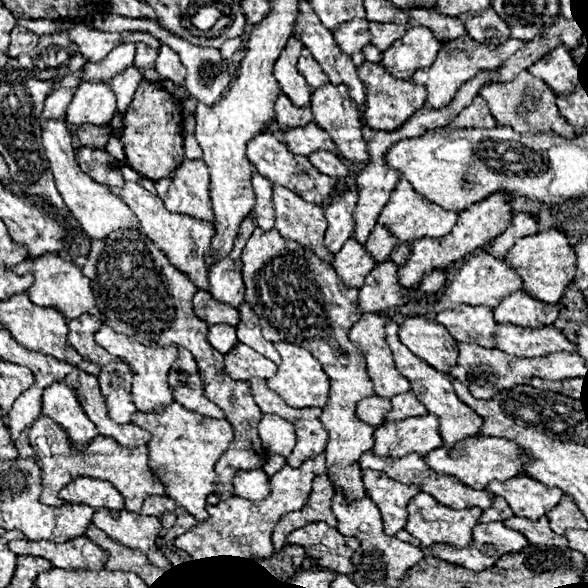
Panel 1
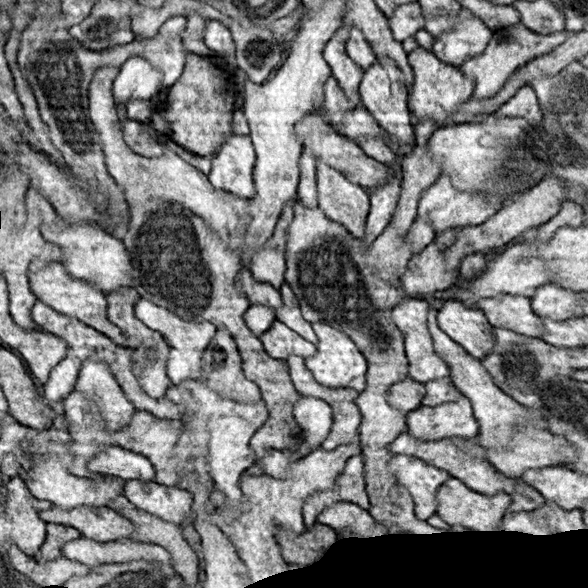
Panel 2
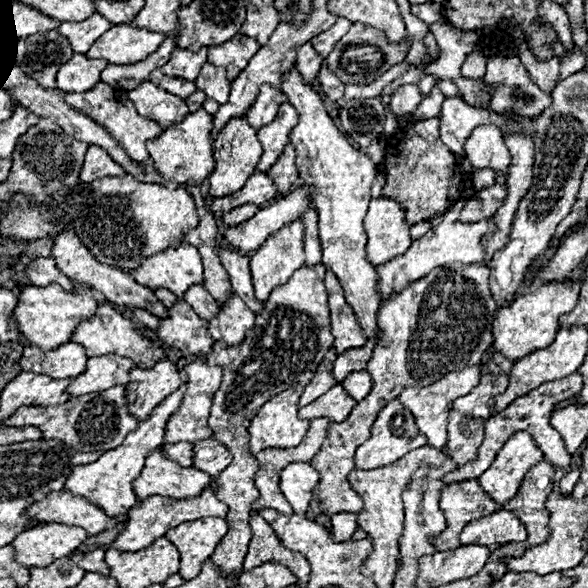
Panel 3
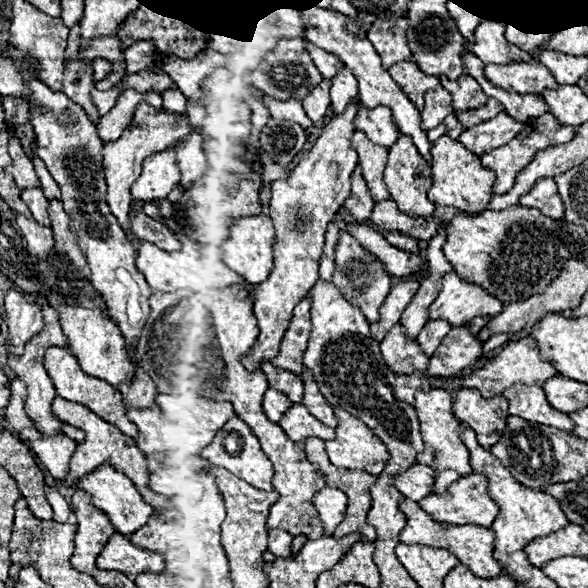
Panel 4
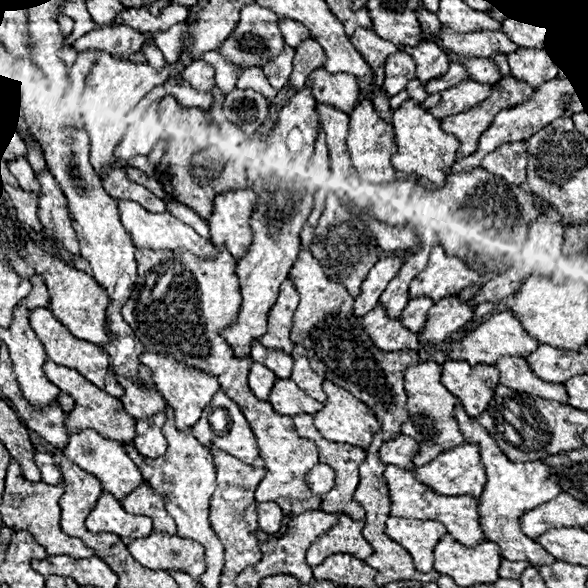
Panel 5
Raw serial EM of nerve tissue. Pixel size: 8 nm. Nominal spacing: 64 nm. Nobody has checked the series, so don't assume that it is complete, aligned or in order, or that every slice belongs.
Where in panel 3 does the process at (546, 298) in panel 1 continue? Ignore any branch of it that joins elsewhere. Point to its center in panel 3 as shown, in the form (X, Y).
(46, 317)

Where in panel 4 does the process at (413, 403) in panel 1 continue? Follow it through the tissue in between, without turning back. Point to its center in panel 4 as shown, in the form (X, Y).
(444, 480)

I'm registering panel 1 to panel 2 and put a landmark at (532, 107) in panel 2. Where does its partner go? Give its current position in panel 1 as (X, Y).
(484, 118)

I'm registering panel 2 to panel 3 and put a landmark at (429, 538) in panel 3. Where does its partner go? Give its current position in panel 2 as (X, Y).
(183, 473)

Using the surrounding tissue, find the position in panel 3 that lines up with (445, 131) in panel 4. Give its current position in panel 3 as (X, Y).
(201, 105)

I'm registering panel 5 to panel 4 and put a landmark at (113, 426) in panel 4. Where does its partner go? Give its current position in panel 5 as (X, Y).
(102, 388)

